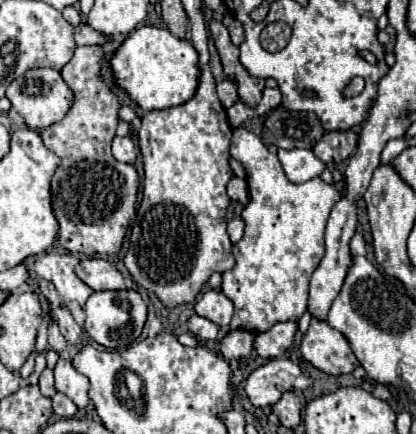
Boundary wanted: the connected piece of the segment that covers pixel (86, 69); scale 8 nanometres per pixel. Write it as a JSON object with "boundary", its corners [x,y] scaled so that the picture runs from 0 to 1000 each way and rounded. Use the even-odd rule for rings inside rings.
{"boundary":[[[238,104],[185,108],[185,113],[180,113],[175,136],[147,159],[147,173],[151,173],[161,200],[175,210],[175,242],[171,242],[171,251],[161,256],[161,265],[156,265],[142,283],[127,283],[123,293],[113,293],[113,297],[99,302],[99,316],[103,316],[103,325],[108,325],[108,339],[118,339],[127,353],[137,353],[137,357],[147,362],[147,380],[142,380],[142,389],[137,389],[137,399],[127,403],[127,426],[123,426],[127,486],[132,486],[137,509],[142,509],[142,560],[147,560],[161,578],[171,578],[171,583],[200,583],[200,588],[209,588],[209,592],[228,592],[228,588],[276,588],[276,583],[291,574],[296,551],[300,551],[300,537],[305,537],[305,523],[310,523],[315,505],[325,500],[325,468],[329,468],[329,435],[334,435],[329,389],[325,389],[320,380],[286,376],[286,371],[267,357],[267,325],[272,325],[272,316],[276,316],[276,297],[281,297],[281,283],[286,283],[286,279],[281,279],[281,260],[286,260],[286,247],[291,247],[291,242],[286,242],[281,219],[276,219],[276,214],[252,196],[252,187],[243,182],[243,127],[248,127],[248,118],[243,118]]]}

